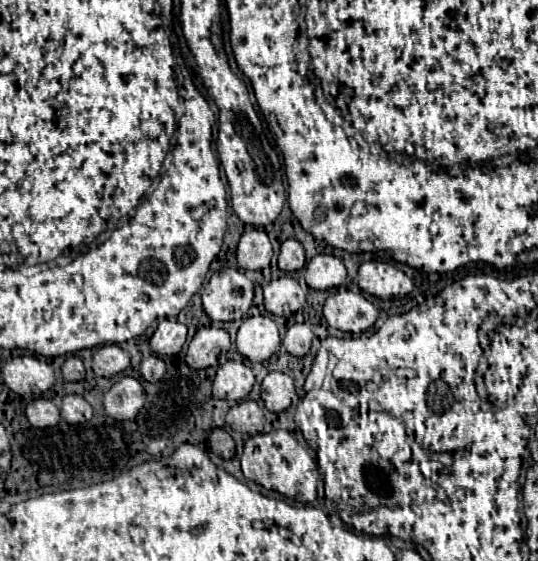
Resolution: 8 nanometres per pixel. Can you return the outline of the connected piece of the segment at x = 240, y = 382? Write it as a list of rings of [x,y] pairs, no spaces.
[[[227,361],[217,369],[213,381],[213,397],[241,401],[249,395],[253,383],[255,375],[249,365],[245,365],[243,361]]]

